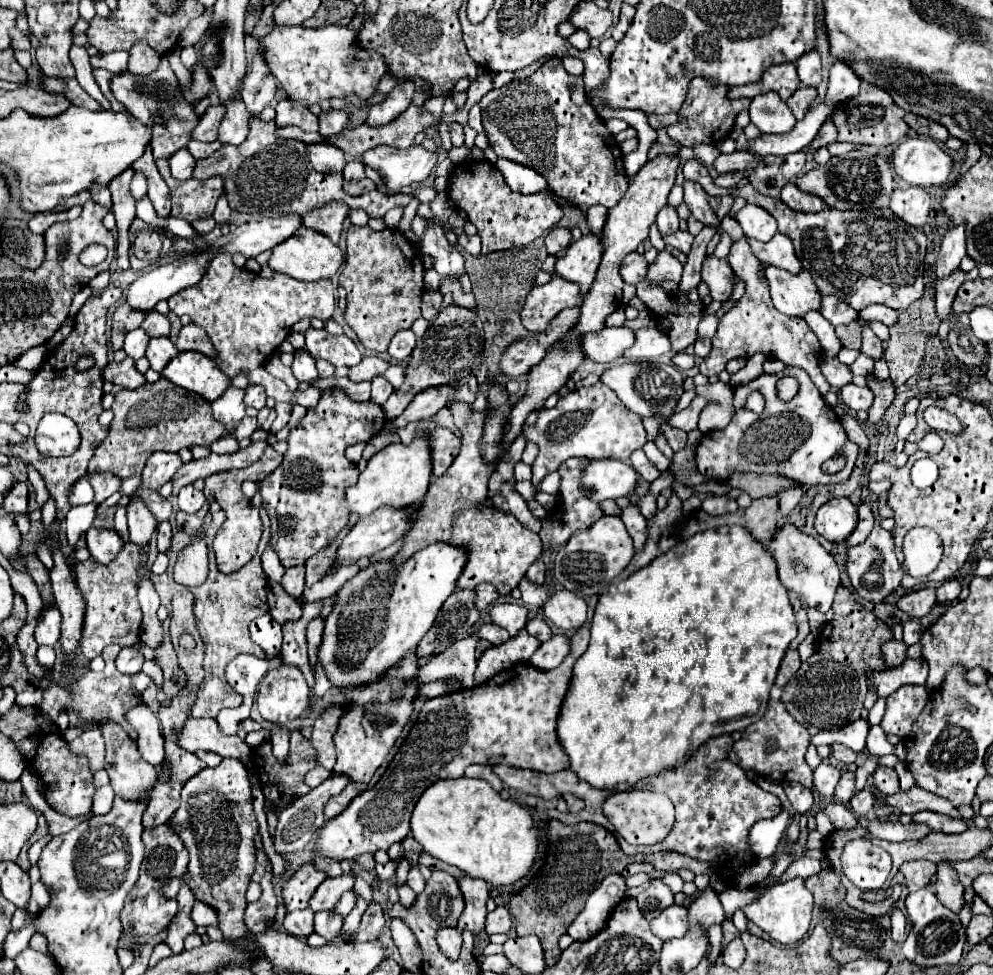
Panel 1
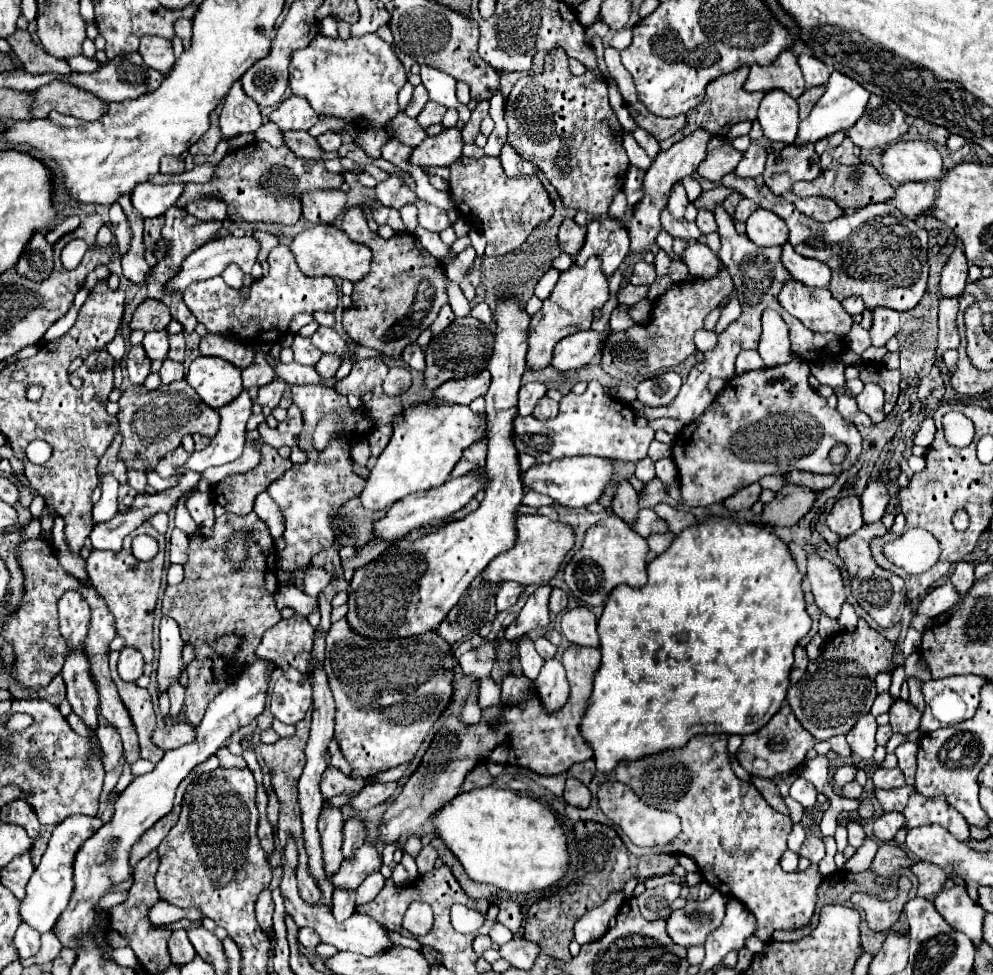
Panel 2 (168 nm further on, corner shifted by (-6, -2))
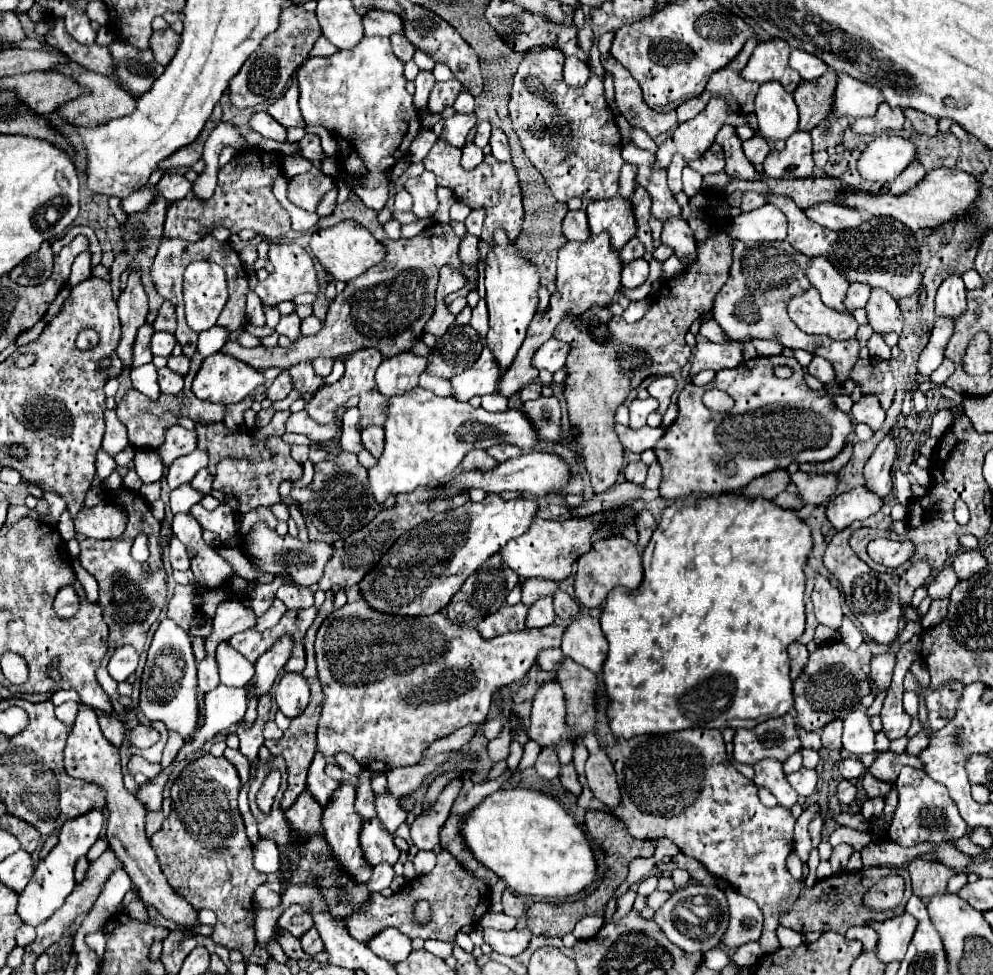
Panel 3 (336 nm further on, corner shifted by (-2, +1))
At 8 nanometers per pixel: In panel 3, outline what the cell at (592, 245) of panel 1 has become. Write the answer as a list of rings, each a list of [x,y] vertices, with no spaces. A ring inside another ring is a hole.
[[[616,195],[612,199],[590,201],[586,213],[592,235],[608,231],[614,249],[622,249],[636,235],[636,219],[632,203],[622,195]]]

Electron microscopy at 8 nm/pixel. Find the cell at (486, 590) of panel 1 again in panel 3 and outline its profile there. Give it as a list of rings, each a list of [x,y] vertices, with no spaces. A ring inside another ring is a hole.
[[[526,579],[522,583],[522,603],[532,605],[536,603],[540,597],[552,597],[558,591],[558,583],[556,581],[548,581],[548,579]]]

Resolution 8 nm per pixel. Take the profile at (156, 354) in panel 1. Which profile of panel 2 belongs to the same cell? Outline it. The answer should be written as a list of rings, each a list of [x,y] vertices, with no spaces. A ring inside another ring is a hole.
[[[164,358],[162,368],[160,368],[160,378],[162,378],[162,384],[170,384],[174,380],[182,380],[184,378],[184,366],[180,362]]]

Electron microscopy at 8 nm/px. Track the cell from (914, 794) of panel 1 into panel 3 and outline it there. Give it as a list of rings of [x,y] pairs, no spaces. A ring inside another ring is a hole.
[[[866,773],[866,775],[862,777],[862,781],[860,781],[860,783],[862,783],[864,791],[868,793],[868,797],[878,797],[878,795],[886,797],[886,793],[888,793],[888,787],[892,787],[890,783],[876,779],[872,773]]]

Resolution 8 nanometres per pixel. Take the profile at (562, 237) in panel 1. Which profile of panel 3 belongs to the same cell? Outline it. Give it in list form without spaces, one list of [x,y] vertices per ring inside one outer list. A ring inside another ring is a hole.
[[[584,209],[570,211],[570,213],[564,217],[562,231],[564,231],[566,239],[586,241],[586,239],[590,237],[590,227],[588,227],[588,217],[586,217],[586,211],[584,211]]]

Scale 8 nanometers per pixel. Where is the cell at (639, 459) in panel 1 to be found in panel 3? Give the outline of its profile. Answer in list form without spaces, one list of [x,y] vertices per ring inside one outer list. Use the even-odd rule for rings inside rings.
[[[630,461],[624,469],[624,475],[626,475],[626,481],[636,483],[636,485],[644,485],[646,471],[648,471],[648,465],[644,465],[642,461]]]

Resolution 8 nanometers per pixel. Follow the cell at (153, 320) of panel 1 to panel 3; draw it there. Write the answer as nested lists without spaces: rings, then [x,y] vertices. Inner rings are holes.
[[[178,355],[178,357],[168,357],[168,369],[176,371],[178,375],[186,375],[188,369],[190,369],[190,361],[184,357],[184,355]]]

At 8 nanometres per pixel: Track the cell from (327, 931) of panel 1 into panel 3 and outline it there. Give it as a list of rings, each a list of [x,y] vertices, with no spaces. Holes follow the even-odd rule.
[[[342,783],[330,797],[326,809],[324,809],[324,817],[322,817],[322,827],[324,827],[324,835],[328,837],[328,845],[332,847],[334,857],[348,869],[348,873],[352,873],[352,877],[356,877],[356,881],[366,883],[372,875],[372,865],[368,865],[364,851],[360,847],[360,829],[362,829],[362,817],[358,815],[358,811],[354,809],[354,801],[356,801],[356,789],[350,783]]]

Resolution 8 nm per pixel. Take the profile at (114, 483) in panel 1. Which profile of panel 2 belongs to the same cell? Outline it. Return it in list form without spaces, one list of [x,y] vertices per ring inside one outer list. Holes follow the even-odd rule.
[[[120,434],[112,440],[110,448],[104,452],[104,456],[100,458],[100,464],[98,464],[98,476],[106,476],[106,474],[112,474],[120,486],[124,486],[128,482],[128,476],[126,476],[126,468],[124,468],[124,462],[120,460],[118,456],[118,448],[120,448]]]

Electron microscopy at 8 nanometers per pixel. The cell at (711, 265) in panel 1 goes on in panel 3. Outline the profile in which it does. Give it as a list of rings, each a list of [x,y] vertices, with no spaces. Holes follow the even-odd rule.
[[[668,217],[664,221],[662,243],[670,245],[684,265],[690,265],[696,259],[696,239],[682,217]]]

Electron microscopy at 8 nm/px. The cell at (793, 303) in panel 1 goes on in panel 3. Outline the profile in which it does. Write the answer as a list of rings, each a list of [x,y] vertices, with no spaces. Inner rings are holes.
[[[810,289],[800,297],[792,297],[788,313],[792,321],[810,335],[826,335],[834,341],[846,341],[858,331],[856,321],[852,321],[848,313],[836,313],[834,309],[828,309],[816,289]]]

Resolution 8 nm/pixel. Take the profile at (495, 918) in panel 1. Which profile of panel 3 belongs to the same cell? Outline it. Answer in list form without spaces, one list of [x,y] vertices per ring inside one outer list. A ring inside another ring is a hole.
[[[510,889],[504,891],[502,895],[502,905],[504,905],[504,913],[512,915],[512,917],[520,917],[524,913],[524,899],[516,893],[512,893]]]

